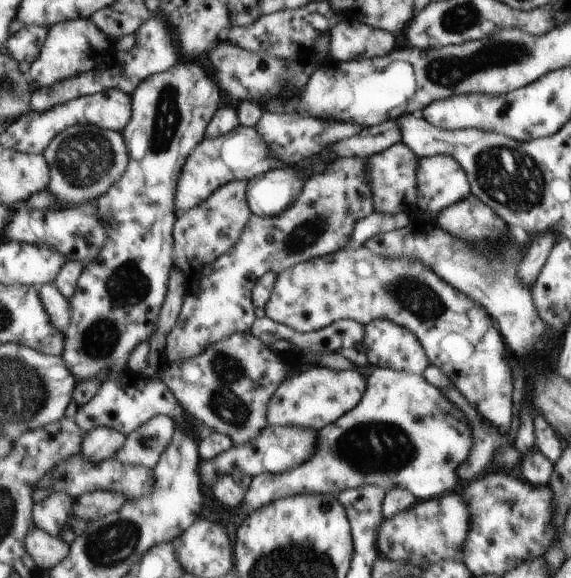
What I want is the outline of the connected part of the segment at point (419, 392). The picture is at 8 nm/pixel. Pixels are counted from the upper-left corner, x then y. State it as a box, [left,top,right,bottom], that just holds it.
[237,367,471,518]

